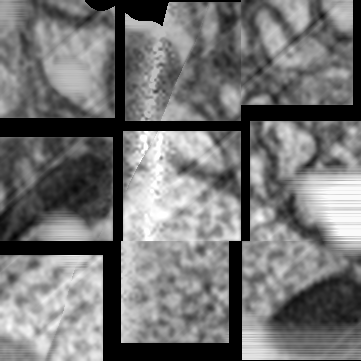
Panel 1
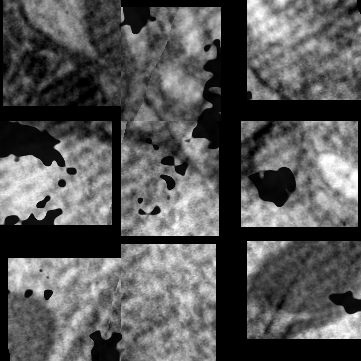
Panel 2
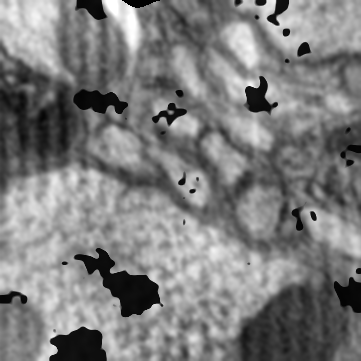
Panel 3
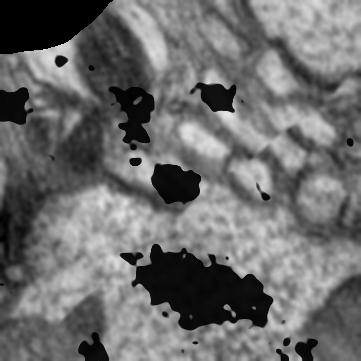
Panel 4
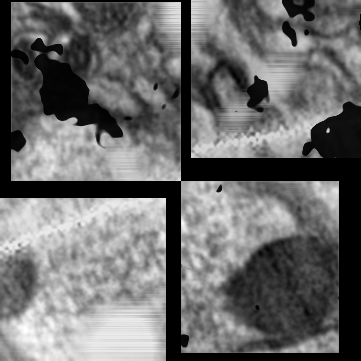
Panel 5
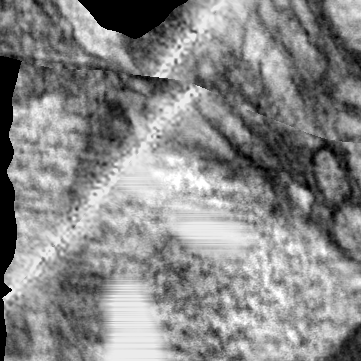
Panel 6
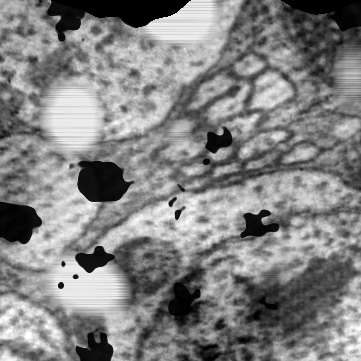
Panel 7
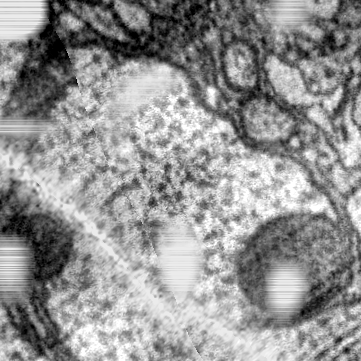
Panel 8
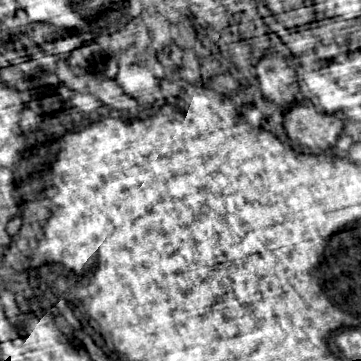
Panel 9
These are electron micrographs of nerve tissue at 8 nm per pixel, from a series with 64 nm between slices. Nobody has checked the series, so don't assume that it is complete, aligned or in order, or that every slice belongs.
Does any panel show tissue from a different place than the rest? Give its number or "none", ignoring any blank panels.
7

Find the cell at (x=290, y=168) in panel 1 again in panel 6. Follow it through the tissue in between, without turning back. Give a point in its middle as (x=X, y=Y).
(x=331, y=178)

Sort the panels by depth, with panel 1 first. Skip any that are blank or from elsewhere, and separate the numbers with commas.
1, 2, 3, 4, 5, 6, 8, 9

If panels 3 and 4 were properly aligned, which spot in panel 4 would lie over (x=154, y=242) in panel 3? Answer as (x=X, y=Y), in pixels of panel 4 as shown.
(x=214, y=235)

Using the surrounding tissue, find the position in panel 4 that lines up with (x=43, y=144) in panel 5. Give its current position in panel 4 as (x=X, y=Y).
(x=65, y=221)

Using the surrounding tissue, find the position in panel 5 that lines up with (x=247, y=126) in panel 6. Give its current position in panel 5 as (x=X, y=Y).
(x=146, y=74)

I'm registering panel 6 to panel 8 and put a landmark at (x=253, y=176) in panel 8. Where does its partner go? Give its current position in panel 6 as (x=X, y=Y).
(x=346, y=278)

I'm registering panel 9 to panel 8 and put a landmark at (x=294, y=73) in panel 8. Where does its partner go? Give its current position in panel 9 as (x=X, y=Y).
(x=328, y=80)

